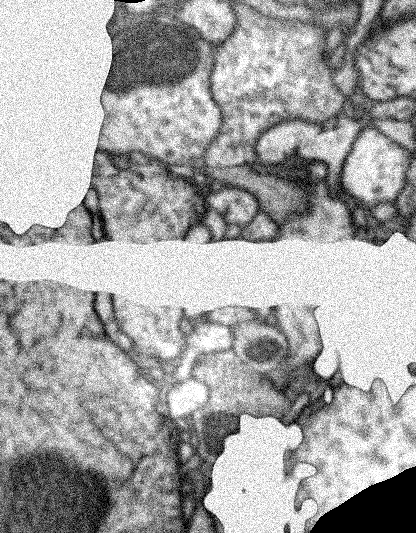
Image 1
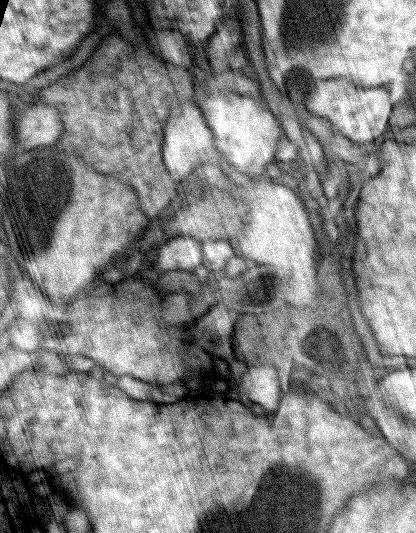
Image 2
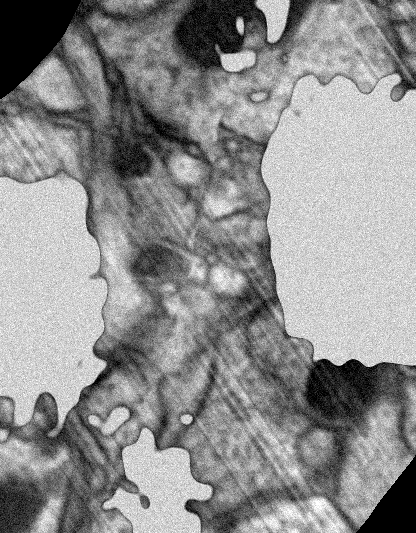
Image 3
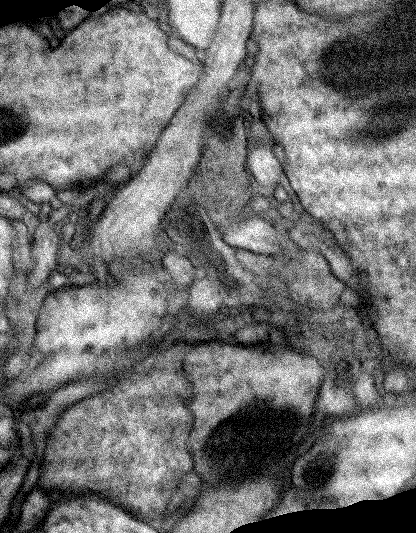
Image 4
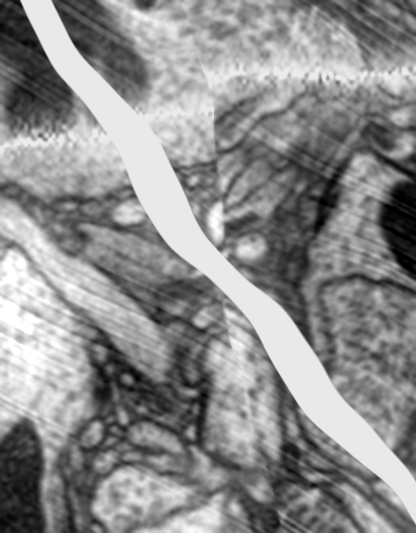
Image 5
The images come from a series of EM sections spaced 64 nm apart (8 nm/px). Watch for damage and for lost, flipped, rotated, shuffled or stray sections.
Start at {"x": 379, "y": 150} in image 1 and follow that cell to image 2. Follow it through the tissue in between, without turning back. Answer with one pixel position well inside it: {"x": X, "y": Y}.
{"x": 245, "y": 133}

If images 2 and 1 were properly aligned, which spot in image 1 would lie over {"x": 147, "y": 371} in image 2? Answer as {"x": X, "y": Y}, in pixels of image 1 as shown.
{"x": 123, "y": 307}

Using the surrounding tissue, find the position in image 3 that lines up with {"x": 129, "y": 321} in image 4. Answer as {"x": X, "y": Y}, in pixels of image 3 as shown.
{"x": 180, "y": 338}

